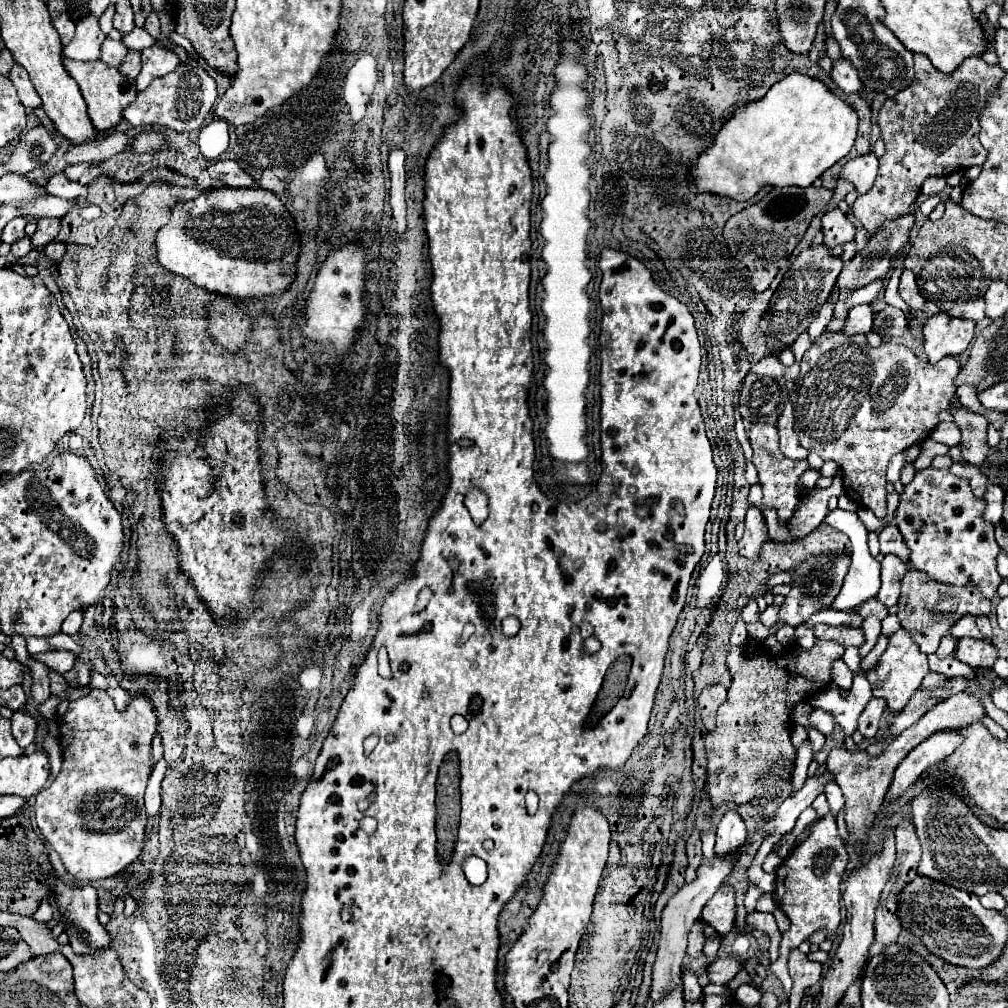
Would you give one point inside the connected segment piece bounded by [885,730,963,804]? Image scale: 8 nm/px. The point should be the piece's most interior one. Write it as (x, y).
(939, 746)

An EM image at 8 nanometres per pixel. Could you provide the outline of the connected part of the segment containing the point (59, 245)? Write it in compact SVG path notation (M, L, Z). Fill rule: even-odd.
M59 240L47 244L45 250L43 250L43 254L45 254L47 258L53 258L53 260L57 260L57 262L59 262L59 258L63 256L63 252L65 252L65 242L59 242Z

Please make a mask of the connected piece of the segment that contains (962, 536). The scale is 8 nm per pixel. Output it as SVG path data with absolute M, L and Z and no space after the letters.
M933 466L917 470L913 480L903 488L899 494L899 508L895 512L897 528L909 548L909 564L913 570L919 570L927 574L935 582L953 584L953 586L975 586L981 590L981 594L991 600L997 594L997 586L1001 584L1001 576L997 574L997 554L999 544L993 536L993 524L985 520L985 498L977 498L969 486L967 478L955 476L949 468L937 470Z

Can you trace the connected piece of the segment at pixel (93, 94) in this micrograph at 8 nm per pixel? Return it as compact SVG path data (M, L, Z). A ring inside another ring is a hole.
M69 58L63 60L67 72L73 76L73 80L79 84L79 90L87 102L87 114L95 126L97 132L107 132L111 128L115 128L121 120L123 120L123 110L135 100L137 96L137 88L135 88L135 80L123 76L117 68L107 66L101 60L95 62L73 62Z

